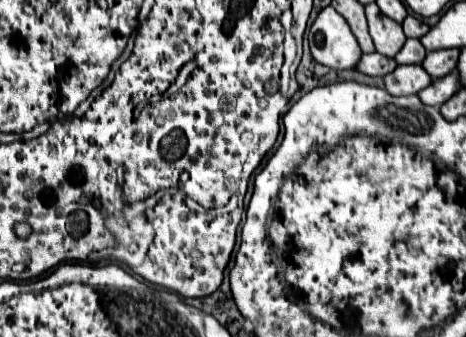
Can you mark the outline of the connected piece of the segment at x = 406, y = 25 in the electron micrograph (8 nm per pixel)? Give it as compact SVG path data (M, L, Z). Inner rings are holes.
M406 16L404 22L402 22L402 28L404 28L404 34L408 38L422 38L430 30L430 26L426 22L422 22L414 16Z

